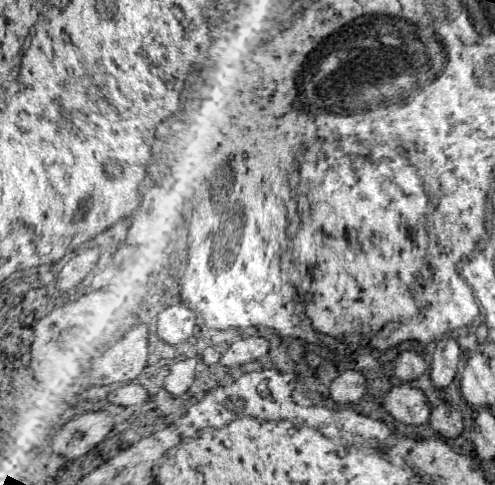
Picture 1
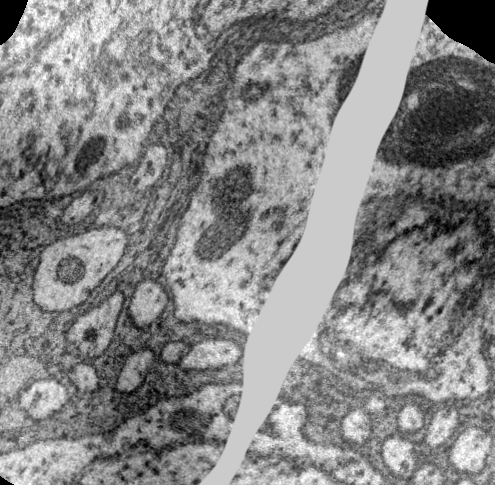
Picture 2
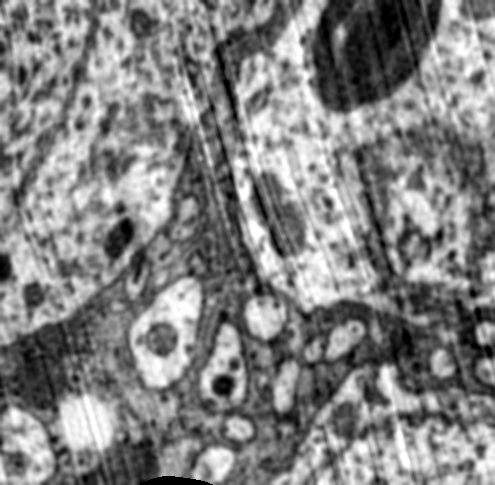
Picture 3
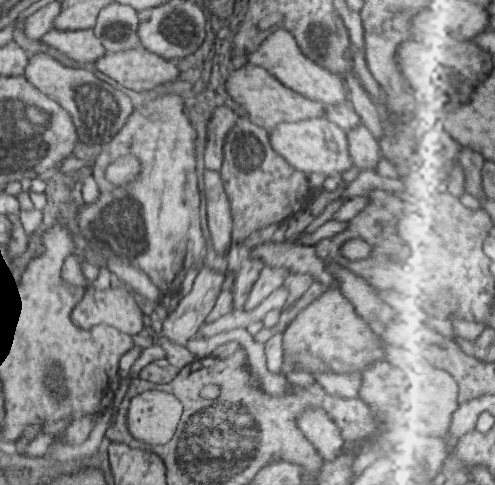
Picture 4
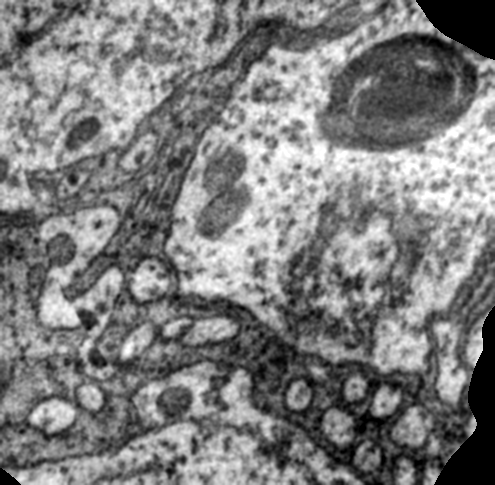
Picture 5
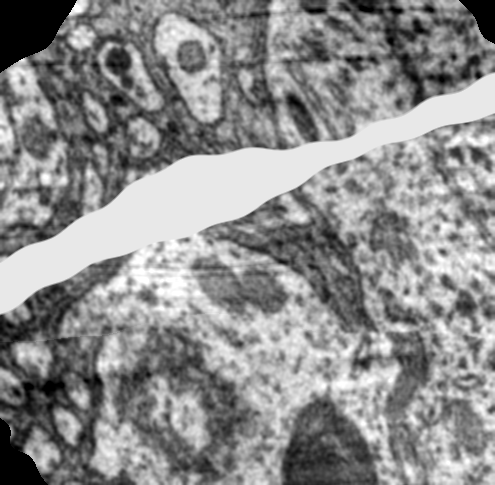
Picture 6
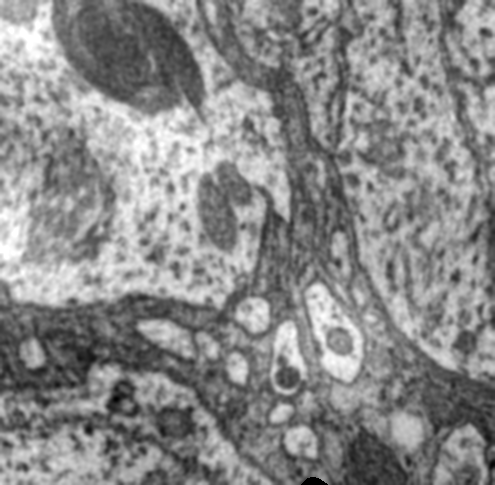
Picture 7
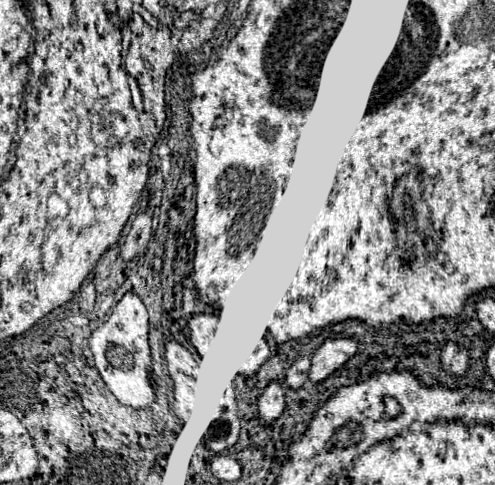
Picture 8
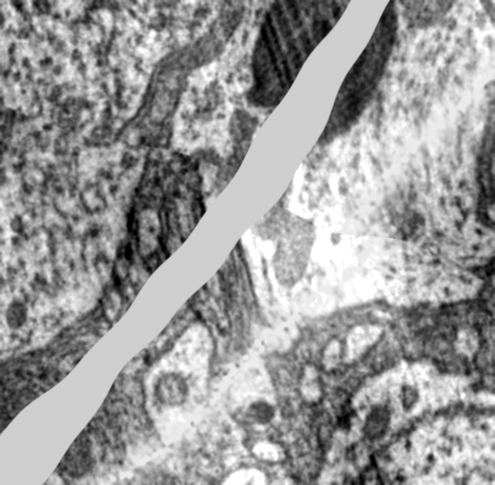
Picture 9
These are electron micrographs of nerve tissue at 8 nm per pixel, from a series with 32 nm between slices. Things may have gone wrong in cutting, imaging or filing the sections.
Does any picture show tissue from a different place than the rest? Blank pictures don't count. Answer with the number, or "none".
4

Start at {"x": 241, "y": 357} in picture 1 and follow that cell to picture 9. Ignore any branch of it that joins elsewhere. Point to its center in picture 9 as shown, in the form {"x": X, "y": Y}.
{"x": 363, "y": 336}

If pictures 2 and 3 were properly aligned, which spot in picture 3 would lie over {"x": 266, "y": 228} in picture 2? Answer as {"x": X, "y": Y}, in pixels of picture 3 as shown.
{"x": 317, "y": 211}

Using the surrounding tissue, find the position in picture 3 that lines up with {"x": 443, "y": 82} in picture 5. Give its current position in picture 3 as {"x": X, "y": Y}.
{"x": 406, "y": 1}

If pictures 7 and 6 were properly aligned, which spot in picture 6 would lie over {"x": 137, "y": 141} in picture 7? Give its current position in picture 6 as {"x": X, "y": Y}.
{"x": 266, "y": 403}

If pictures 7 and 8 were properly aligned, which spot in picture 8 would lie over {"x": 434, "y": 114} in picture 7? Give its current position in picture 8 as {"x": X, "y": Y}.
{"x": 52, "y": 102}

